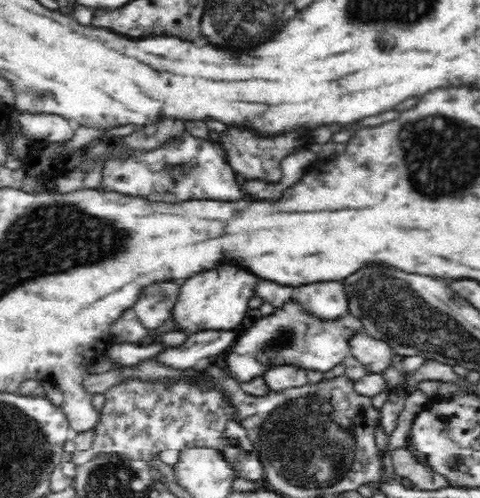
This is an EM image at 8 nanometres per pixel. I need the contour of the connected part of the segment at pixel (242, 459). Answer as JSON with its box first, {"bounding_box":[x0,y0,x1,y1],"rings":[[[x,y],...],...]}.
{"bounding_box":[91,379,264,481],"rings":[[[126,379],[123,383],[110,388],[104,395],[106,402],[94,424],[94,440],[91,448],[96,452],[115,452],[125,459],[150,461],[163,450],[184,450],[198,446],[217,448],[230,461],[238,479],[258,481],[264,479],[264,469],[260,455],[246,434],[246,429],[234,419],[235,409],[229,406],[219,390],[201,390],[188,383],[174,383],[169,386],[162,382],[142,382]]]}

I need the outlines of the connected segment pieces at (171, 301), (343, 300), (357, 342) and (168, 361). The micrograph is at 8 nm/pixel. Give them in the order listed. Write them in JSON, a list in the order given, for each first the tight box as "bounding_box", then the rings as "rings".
[{"bounding_box":[134,282,180,329],"rings":[[[164,282],[146,288],[134,304],[134,312],[140,323],[146,329],[158,329],[171,316],[172,308],[176,304],[180,284]]]},{"bounding_box":[293,282,349,320],"rings":[[[342,282],[304,286],[300,290],[293,290],[293,294],[294,299],[302,302],[307,310],[326,320],[338,318],[349,312],[348,296],[344,294]]]},{"bounding_box":[350,332,397,374],"rings":[[[364,332],[356,334],[350,340],[352,347],[352,357],[355,357],[365,366],[368,374],[382,374],[388,368],[394,366],[394,359],[397,359],[392,348],[382,340],[375,340],[372,336],[365,335]]]},{"bounding_box":[158,331,240,369],"rings":[[[202,331],[188,335],[183,345],[168,347],[160,352],[158,361],[176,369],[194,367],[206,362],[211,356],[226,353],[234,346],[240,336],[240,331]]]}]

